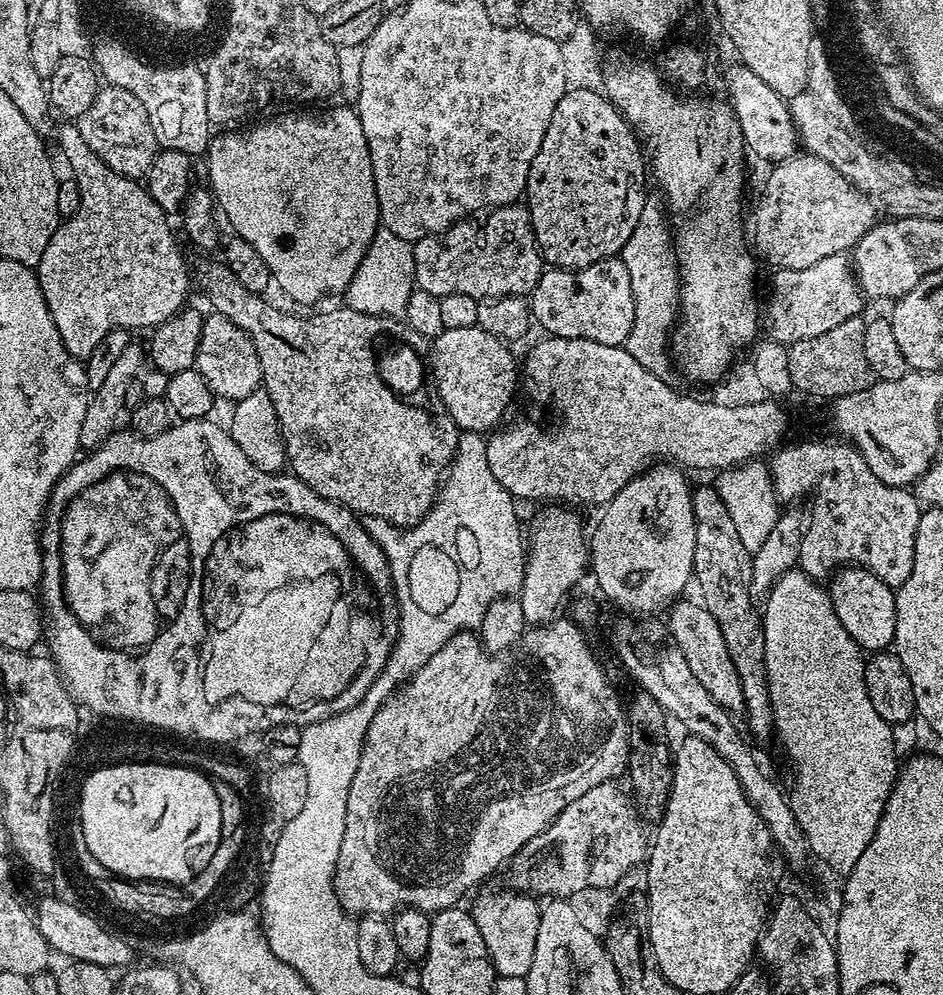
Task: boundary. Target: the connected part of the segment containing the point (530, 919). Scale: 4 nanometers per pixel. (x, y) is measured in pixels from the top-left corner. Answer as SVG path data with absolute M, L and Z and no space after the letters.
M515 890L503 891L482 893L470 905L470 911L478 926L478 934L482 934L482 942L486 942L488 957L497 977L527 977L530 962L534 962L534 942L538 942L541 905L537 897Z

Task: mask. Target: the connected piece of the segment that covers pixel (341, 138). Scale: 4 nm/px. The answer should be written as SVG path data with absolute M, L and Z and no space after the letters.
M355 107L328 108L313 111L316 120L280 120L280 124L267 124L261 127L257 123L245 127L243 130L224 130L211 137L206 159L208 159L208 180L207 183L212 189L212 195L216 198L219 211L232 223L232 232L250 242L258 254L270 266L275 287L280 287L292 300L300 304L316 304L323 296L331 292L343 293L348 283L354 278L356 267L362 262L370 242L374 238L376 229L381 227L380 207L378 206L378 194L374 186L374 170L370 162L370 150L366 146L366 134L362 134L362 122Z

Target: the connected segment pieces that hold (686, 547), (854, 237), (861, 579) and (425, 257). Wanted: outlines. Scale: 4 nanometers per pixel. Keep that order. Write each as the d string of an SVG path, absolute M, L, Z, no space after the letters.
M656 462L644 469L639 476L635 476L608 504L603 505L600 521L596 524L596 529L590 532L590 572L596 575L596 584L604 591L604 596L608 600L613 600L617 604L621 613L627 614L630 611L640 611L643 614L656 614L661 610L667 609L681 595L680 592L693 579L692 563L694 562L694 538L696 537L696 519L694 518L694 506L692 505L692 492L688 488L688 480L683 476L675 463Z
M797 154L789 160L781 160L768 176L764 184L764 193L760 196L760 205L756 208L756 244L759 255L776 264L777 269L806 270L822 258L839 256L855 249L857 242L878 222L873 197L860 191L847 177L836 170L828 161L811 154Z
M844 566L831 577L830 595L838 620L850 634L850 638L865 653L871 654L884 649L896 638L896 593L868 571L867 568Z
M508 204L493 209L482 225L476 220L463 220L452 224L444 233L427 236L413 245L414 282L417 288L442 297L446 294L467 294L476 300L496 299L504 296L526 296L538 282L544 269L536 236L533 234L532 219L527 207L522 204Z

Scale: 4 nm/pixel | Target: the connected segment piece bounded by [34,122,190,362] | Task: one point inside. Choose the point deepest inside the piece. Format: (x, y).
(114, 264)

